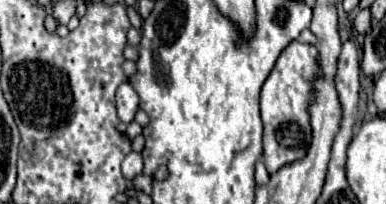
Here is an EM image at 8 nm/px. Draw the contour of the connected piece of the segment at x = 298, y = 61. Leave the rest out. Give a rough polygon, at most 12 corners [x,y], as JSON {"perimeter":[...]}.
{"perimeter":[[292,40],[260,92],[278,162],[310,146],[316,48]]}

